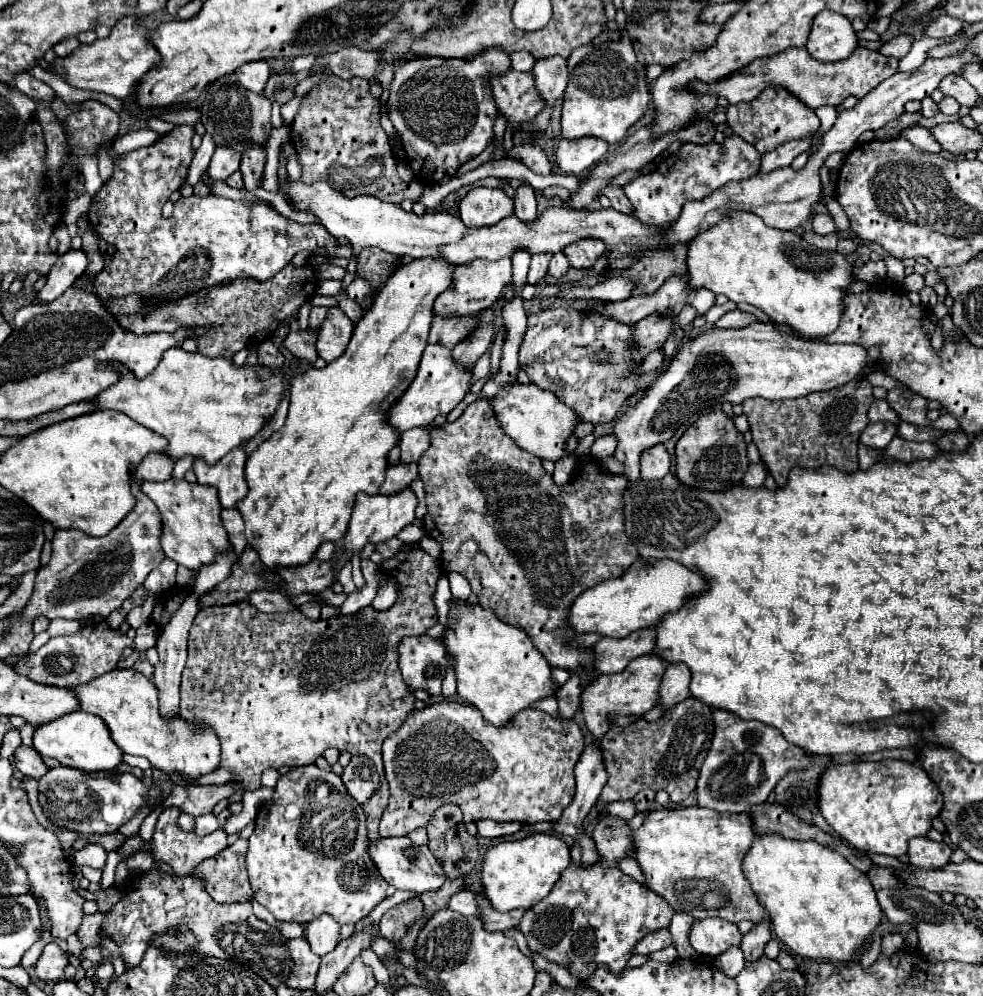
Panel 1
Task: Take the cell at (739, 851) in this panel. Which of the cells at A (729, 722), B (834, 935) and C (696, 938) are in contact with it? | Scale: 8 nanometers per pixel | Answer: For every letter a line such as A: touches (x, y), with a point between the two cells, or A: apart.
A: touches (721, 811)
B: touches (751, 883)
C: touches (717, 917)

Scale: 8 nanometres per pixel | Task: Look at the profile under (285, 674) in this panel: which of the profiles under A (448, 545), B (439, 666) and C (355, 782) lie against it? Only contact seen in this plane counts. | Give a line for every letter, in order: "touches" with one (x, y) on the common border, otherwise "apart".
A: touches (438, 565)
B: touches (398, 659)
C: touches (376, 771)

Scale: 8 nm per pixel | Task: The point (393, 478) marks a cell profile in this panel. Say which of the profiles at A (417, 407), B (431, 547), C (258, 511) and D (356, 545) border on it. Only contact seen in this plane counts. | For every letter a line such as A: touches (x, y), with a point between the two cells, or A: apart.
A: apart
B: apart
C: touches (385, 478)
D: touches (393, 493)

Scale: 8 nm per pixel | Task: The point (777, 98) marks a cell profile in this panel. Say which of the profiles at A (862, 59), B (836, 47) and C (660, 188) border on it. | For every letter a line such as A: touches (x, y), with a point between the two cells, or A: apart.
A: touches (776, 86)
B: apart
C: touches (748, 142)

